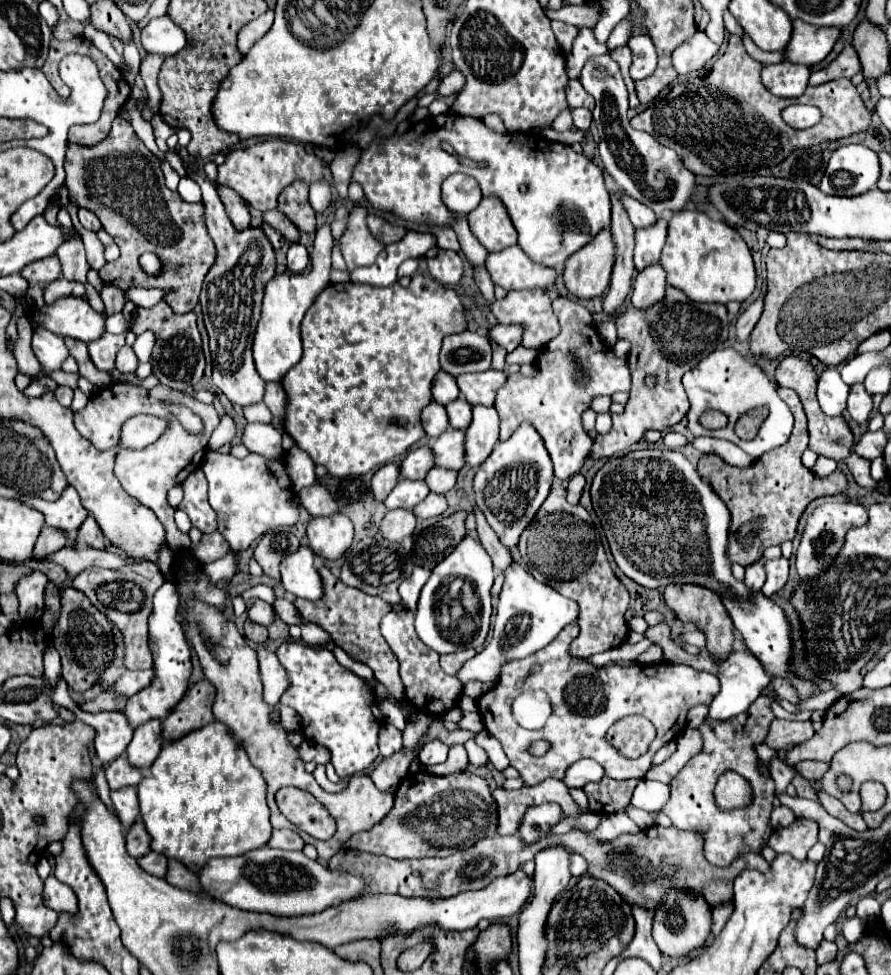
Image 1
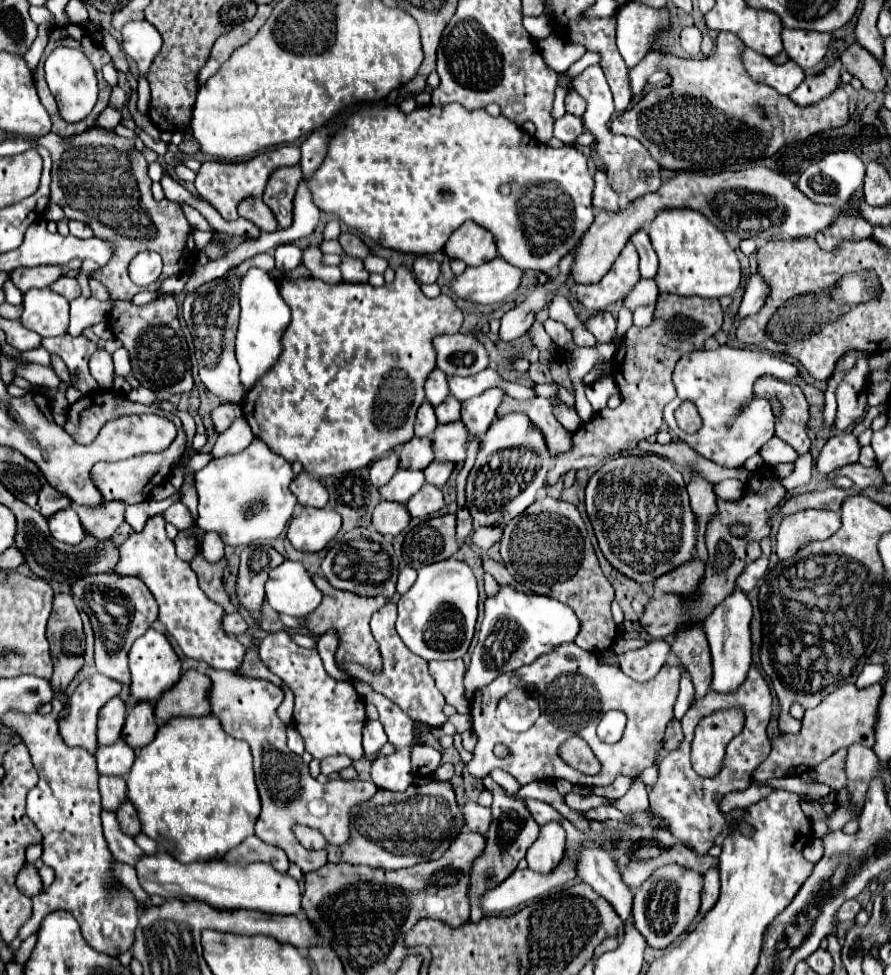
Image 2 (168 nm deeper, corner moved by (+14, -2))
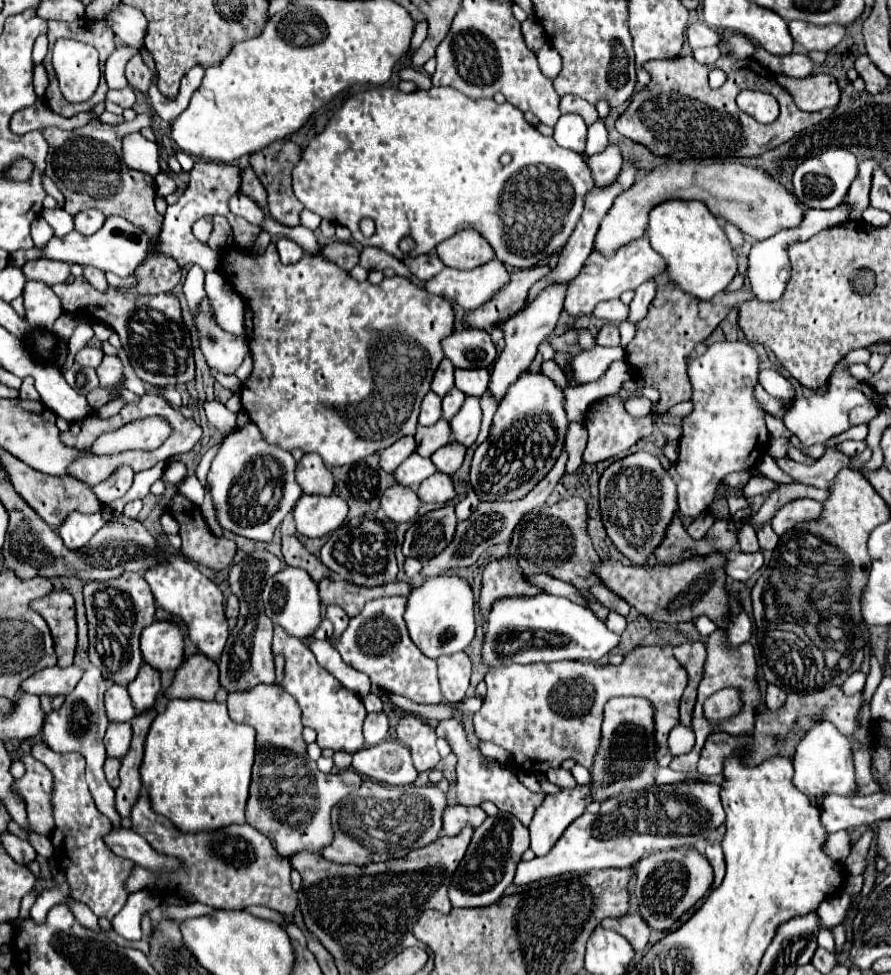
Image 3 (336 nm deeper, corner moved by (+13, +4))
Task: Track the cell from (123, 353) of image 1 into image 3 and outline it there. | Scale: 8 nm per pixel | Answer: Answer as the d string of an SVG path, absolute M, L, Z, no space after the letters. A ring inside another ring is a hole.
M83 347L77 355L75 355L75 361L85 365L85 367L99 367L99 363L103 361L103 351L97 349L97 347Z

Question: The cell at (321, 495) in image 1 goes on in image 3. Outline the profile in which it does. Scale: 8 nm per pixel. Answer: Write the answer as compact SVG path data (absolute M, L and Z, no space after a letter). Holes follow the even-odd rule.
M315 453L303 455L303 459L297 463L295 479L303 493L307 495L331 495L333 493L333 475L323 465L321 457Z

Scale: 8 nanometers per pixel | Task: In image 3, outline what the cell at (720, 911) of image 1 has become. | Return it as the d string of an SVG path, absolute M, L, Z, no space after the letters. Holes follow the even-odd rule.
M709 841L709 845L705 847L705 855L707 855L707 861L711 863L711 867L715 871L715 879L713 879L713 885L711 885L711 891L713 891L721 885L723 875L725 875L725 861L723 861L721 843L719 841Z

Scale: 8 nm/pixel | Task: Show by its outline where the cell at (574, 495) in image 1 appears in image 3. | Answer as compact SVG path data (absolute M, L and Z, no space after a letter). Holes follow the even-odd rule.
M571 423L567 429L567 437L565 437L565 451L569 453L567 473L575 473L579 465L583 463L581 455L585 449L585 441L587 441L587 433L585 433L583 423Z

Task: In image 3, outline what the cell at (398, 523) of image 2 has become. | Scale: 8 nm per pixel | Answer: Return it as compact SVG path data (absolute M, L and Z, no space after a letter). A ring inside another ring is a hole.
M393 485L381 497L381 509L393 523L411 521L419 509L421 501L415 497L415 491L409 487Z

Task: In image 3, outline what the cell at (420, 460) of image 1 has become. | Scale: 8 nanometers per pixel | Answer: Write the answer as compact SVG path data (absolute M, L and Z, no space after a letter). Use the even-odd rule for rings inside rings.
M445 419L437 421L437 425L431 427L417 427L415 433L415 443L417 449L415 453L421 457L431 457L439 447L449 443L449 423Z

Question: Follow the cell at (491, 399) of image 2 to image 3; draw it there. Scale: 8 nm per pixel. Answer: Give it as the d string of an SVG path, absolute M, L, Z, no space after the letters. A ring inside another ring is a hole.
M553 285L549 289L545 289L545 293L541 293L541 297L537 297L537 301L533 301L533 305L529 305L529 309L525 313L513 315L505 325L503 325L503 333L505 333L505 347L499 353L493 371L491 371L491 381L487 391L491 393L491 397L495 401L501 401L509 389L511 383L517 381L517 377L529 369L531 361L537 355L537 347L539 343L555 329L555 323L559 319L559 313L563 309L563 299L565 299L565 285Z

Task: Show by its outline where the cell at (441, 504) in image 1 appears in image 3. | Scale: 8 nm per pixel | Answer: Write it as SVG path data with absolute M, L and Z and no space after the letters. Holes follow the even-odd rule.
M433 473L433 477L427 477L419 489L417 497L421 503L433 503L433 505L445 505L455 497L455 489L451 483L451 477L445 473Z

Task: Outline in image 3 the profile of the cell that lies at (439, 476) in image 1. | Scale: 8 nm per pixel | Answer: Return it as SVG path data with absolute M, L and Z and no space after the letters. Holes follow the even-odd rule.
M447 443L445 447L437 449L431 455L431 461L437 467L437 471L447 473L447 475L453 475L459 469L459 465L463 463L463 457L465 457L465 447L463 445Z

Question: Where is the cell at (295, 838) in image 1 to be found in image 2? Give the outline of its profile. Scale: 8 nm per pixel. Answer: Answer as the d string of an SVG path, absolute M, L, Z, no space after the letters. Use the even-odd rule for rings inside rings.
M256 835L244 839L244 843L240 843L240 847L232 847L232 851L228 851L228 855L216 857L216 859L224 861L224 863L252 863L252 861L272 863L272 867L276 867L276 871L284 871L284 873L288 871L288 865L290 865L284 851L280 851L274 845L264 843Z

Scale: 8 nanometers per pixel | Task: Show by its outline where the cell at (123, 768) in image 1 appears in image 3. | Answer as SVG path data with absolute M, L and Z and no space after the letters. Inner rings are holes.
M117 723L117 725L109 725L107 733L105 733L105 749L107 749L107 757L113 759L123 759L125 753L129 751L131 745L131 725L129 723Z

